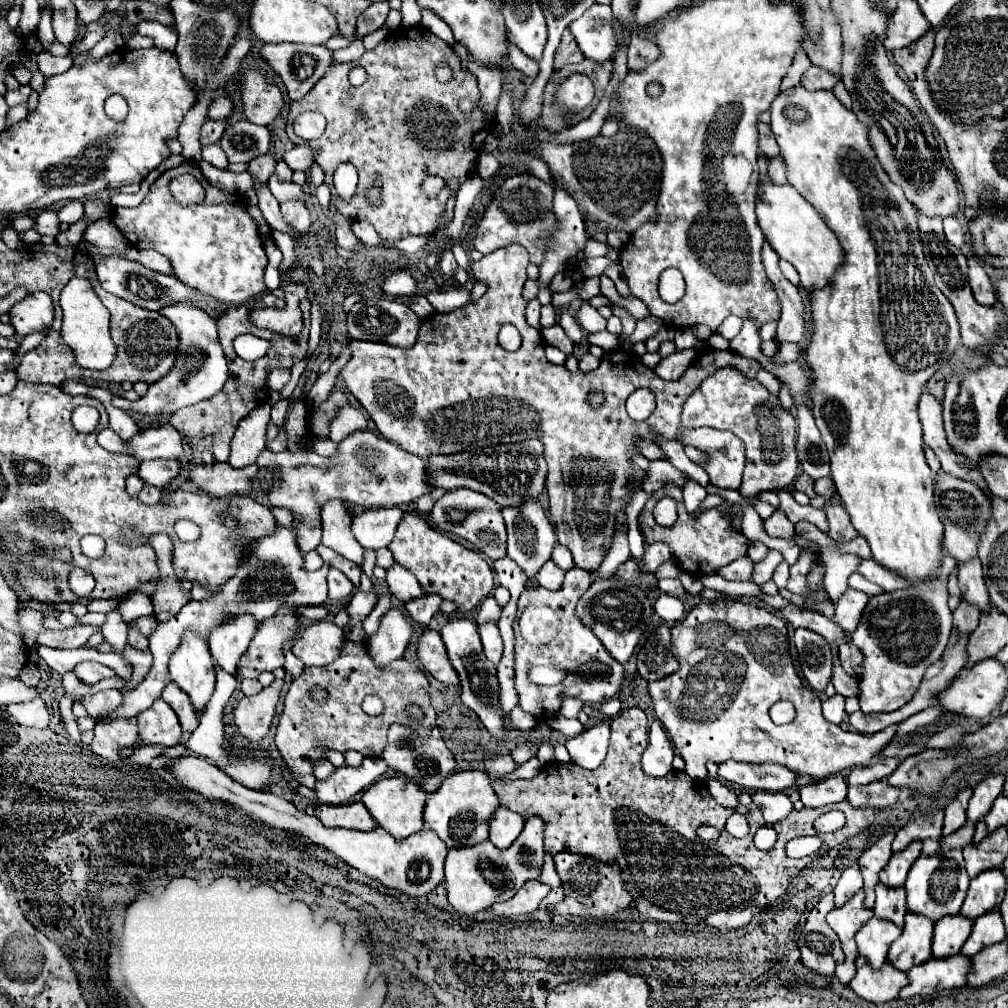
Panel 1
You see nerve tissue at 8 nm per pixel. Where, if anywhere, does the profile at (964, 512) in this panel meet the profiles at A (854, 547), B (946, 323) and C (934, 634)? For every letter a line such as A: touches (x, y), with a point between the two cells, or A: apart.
A: apart
B: touches (938, 516)
C: touches (951, 556)

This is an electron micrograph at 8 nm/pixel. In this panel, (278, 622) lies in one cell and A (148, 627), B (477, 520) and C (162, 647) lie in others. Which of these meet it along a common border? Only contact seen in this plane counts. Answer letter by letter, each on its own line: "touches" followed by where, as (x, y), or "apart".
A: apart
B: apart
C: touches (279, 611)

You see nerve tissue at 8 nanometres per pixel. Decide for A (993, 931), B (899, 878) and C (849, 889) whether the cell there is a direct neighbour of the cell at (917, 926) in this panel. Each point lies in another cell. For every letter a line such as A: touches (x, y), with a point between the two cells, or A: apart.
A: apart
B: apart
C: apart

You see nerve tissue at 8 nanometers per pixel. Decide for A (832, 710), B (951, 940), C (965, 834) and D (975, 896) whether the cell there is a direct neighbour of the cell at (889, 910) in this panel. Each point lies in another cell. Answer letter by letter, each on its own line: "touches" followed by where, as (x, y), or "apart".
A: apart
B: apart
C: apart
D: apart

